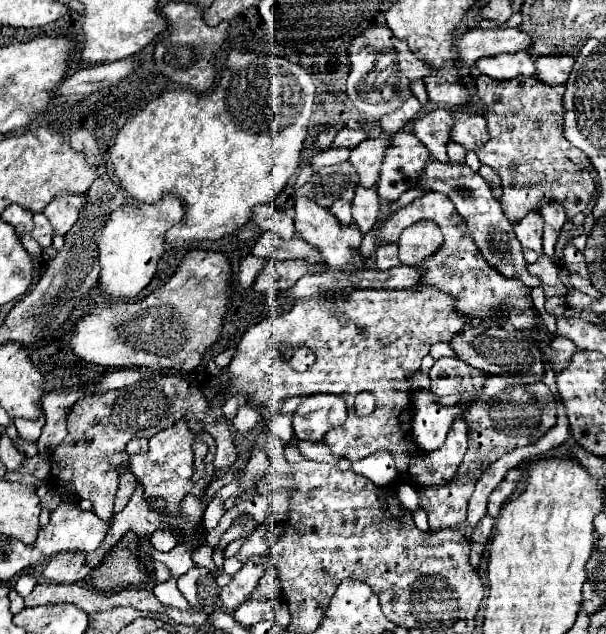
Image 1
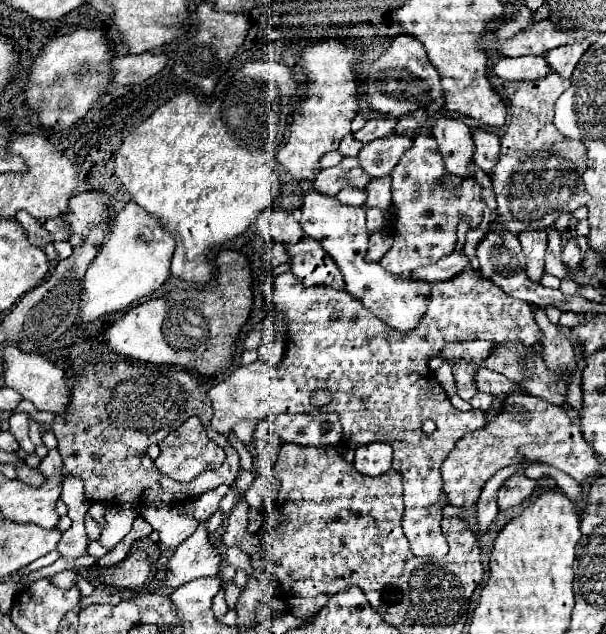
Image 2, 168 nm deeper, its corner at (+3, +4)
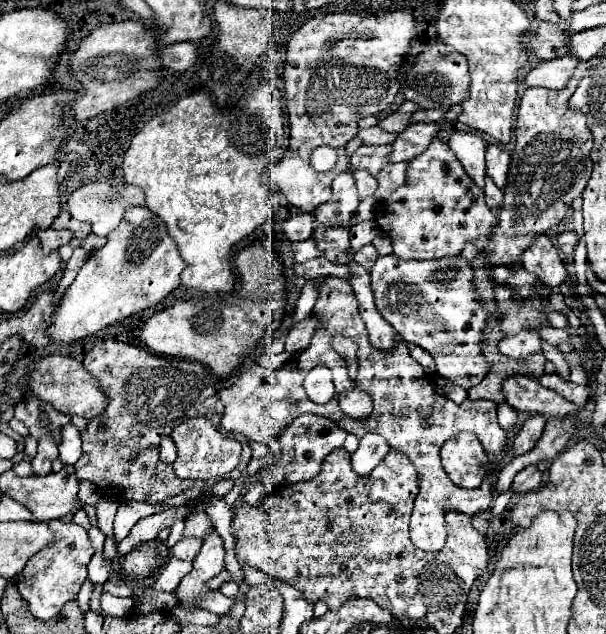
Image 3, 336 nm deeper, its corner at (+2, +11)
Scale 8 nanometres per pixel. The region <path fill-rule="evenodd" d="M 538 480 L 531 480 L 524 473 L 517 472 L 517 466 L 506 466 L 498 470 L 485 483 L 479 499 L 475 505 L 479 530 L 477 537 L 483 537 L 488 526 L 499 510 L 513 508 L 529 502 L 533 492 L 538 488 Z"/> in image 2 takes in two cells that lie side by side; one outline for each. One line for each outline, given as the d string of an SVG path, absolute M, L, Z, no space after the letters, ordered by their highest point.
M506 466L506 468L502 470L498 470L498 472L485 483L475 505L477 513L476 520L479 524L479 530L476 533L477 537L483 537L488 530L488 526L494 523L493 520L499 512L498 491L503 483L505 483L508 478L513 477L516 472L517 466Z
M516 472L498 491L499 510L503 511L529 502L533 492L539 489L537 484L538 480L531 480L524 473Z

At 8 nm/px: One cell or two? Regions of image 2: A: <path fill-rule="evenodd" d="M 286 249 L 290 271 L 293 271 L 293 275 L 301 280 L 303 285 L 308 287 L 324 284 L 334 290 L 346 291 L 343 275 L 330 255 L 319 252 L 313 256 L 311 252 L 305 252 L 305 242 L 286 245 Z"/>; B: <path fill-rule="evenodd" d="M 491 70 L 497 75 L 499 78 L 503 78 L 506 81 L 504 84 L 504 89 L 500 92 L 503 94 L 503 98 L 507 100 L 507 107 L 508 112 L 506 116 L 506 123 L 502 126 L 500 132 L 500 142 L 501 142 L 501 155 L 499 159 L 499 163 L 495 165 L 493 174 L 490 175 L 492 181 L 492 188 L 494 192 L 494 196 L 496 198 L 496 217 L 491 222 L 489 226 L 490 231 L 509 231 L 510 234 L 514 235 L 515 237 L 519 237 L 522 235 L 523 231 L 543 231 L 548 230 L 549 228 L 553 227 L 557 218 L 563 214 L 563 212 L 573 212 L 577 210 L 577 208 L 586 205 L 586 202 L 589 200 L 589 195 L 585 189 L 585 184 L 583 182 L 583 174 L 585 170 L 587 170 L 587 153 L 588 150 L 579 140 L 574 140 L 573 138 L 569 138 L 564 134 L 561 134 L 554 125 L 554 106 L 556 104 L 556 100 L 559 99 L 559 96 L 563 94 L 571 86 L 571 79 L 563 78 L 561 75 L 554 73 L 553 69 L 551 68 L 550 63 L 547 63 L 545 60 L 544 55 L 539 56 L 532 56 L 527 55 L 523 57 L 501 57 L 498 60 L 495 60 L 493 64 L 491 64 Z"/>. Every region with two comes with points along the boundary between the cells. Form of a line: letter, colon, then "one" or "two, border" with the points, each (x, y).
A: one
B: two, border (553, 73), (551, 72), (540, 79), (506, 81)

